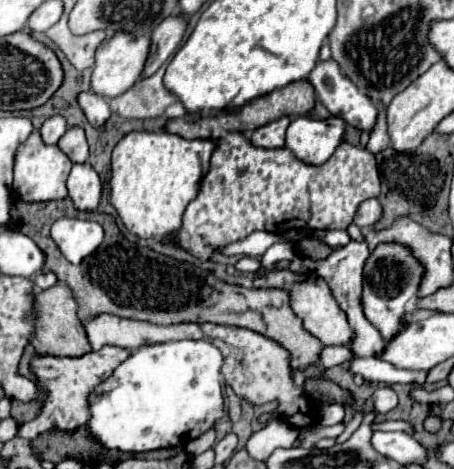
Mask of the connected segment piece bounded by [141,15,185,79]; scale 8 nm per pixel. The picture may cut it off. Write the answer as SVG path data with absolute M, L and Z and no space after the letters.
M173 15L171 19L165 19L163 23L159 23L159 27L155 27L155 31L151 33L149 57L147 57L143 75L141 75L143 79L151 77L169 59L169 55L177 49L183 33L185 33L183 15Z

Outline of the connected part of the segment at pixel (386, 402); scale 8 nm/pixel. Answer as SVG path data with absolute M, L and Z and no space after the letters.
M377 387L375 393L373 393L373 405L375 405L375 411L389 411L389 407L393 409L397 405L397 395L395 391L391 391L391 387Z

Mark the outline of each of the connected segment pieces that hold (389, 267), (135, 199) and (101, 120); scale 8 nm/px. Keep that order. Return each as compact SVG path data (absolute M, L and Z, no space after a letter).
M397 243L379 245L367 261L367 279L363 287L363 311L367 319L379 329L385 341L391 341L397 333L401 333L407 325L405 321L405 305L415 295L415 287L419 285L419 263L407 255L405 247Z
M135 131L125 135L113 149L111 159L111 205L119 213L129 233L139 237L165 237L181 229L181 219L187 205L197 197L201 179L209 171L209 159L215 151L215 143L209 139L185 139L173 133L149 133Z
M91 91L79 95L79 105L81 105L81 109L85 111L89 123L91 123L93 127L97 127L97 129L103 127L103 125L109 121L109 117L111 117L111 109L109 109L107 99L101 97L101 95L95 95L95 93L91 93Z

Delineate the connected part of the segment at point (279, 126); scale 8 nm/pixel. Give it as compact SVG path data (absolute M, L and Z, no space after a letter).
M283 117L283 119L277 119L269 125L263 125L259 129L253 131L251 135L251 143L255 147L263 147L263 149L279 149L279 147L285 147L285 131L289 127L289 117Z

